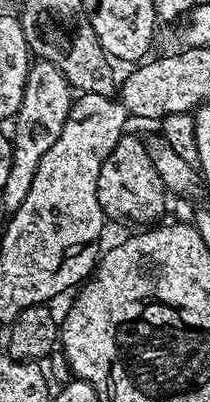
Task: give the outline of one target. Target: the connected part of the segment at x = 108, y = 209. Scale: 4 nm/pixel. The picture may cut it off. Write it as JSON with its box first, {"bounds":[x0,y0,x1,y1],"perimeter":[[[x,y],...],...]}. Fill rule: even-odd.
{"bounds":[97,133,169,225],"perimeter":[[[124,133],[113,145],[113,153],[105,157],[105,165],[101,165],[101,173],[97,173],[97,201],[101,205],[104,216],[115,223],[143,223],[139,225],[155,225],[160,222],[163,210],[167,207],[169,192],[163,187],[161,177],[150,160],[152,152],[132,133]]]}

